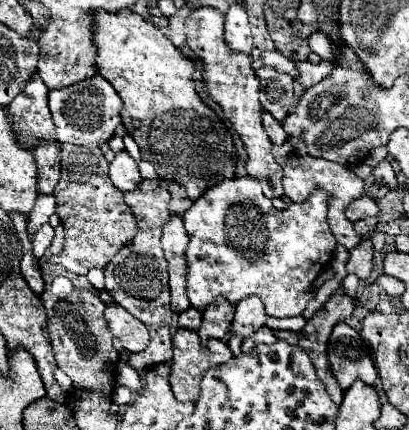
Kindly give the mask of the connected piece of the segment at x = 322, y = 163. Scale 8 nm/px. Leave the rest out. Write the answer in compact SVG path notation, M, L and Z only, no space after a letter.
M287 138L285 144L281 146L273 146L273 154L279 162L279 166L283 168L283 190L285 190L285 196L291 200L291 202L303 202L315 188L323 188L327 190L333 198L329 202L329 224L331 224L331 232L333 236L337 238L339 244L343 244L345 248L353 250L361 240L363 236L357 234L353 230L353 224L345 218L345 208L349 206L349 202L357 200L361 194L363 194L363 188L365 188L365 182L355 176L349 168L337 164L337 162L329 162L329 160L321 160L321 158L313 158L307 154L305 150L305 144L301 138Z

